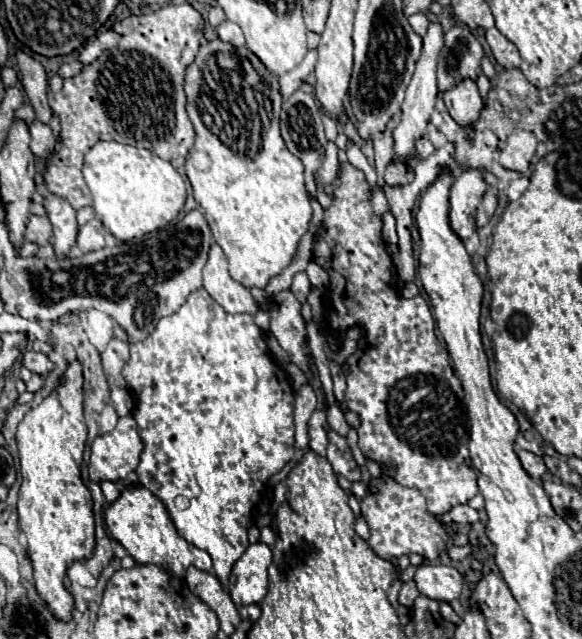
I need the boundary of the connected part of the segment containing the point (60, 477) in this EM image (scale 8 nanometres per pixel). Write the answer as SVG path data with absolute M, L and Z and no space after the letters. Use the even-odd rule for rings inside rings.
M70 362L66 382L40 406L32 408L18 424L16 442L20 452L22 486L18 498L18 524L28 540L28 556L34 568L34 584L40 598L60 622L72 620L74 598L68 590L66 572L74 562L92 558L95 521L90 490L80 478L80 462L86 444L82 414L82 364Z

